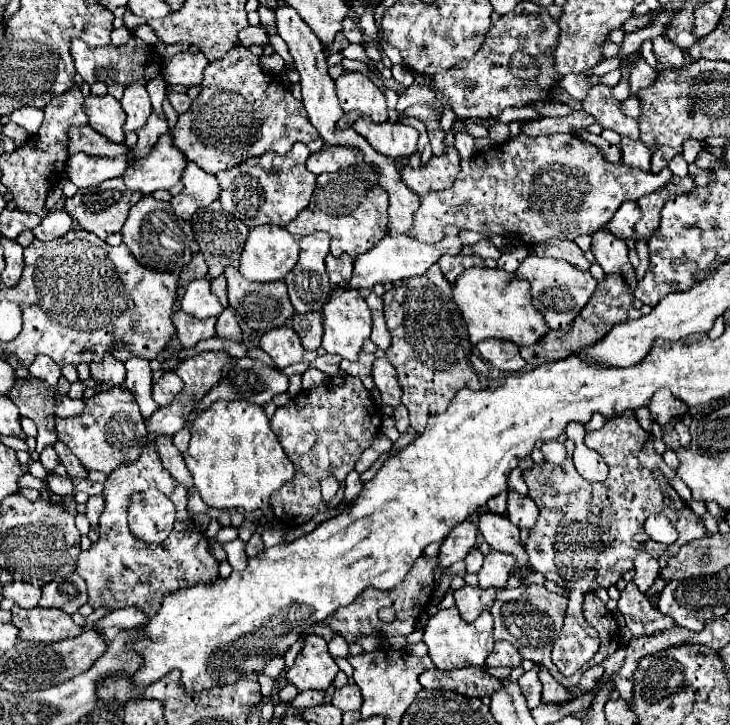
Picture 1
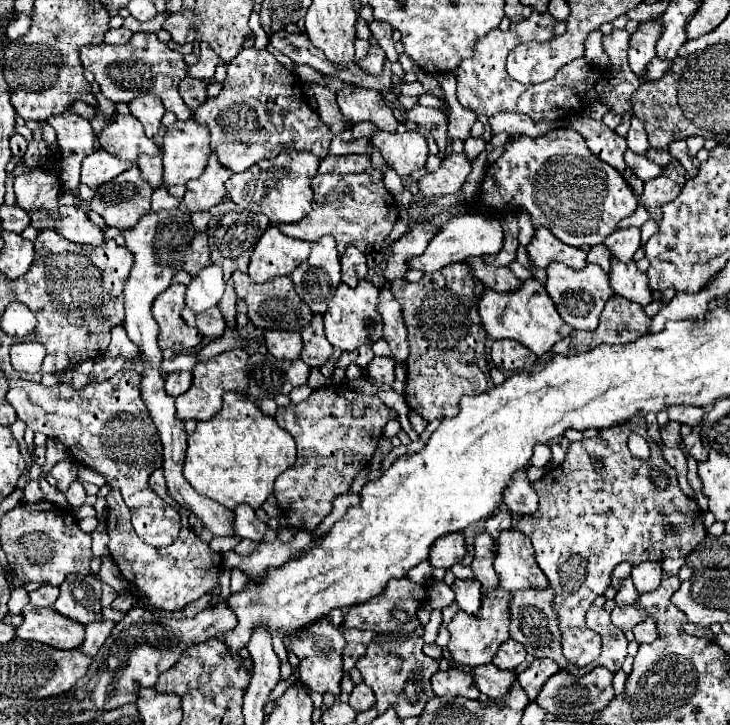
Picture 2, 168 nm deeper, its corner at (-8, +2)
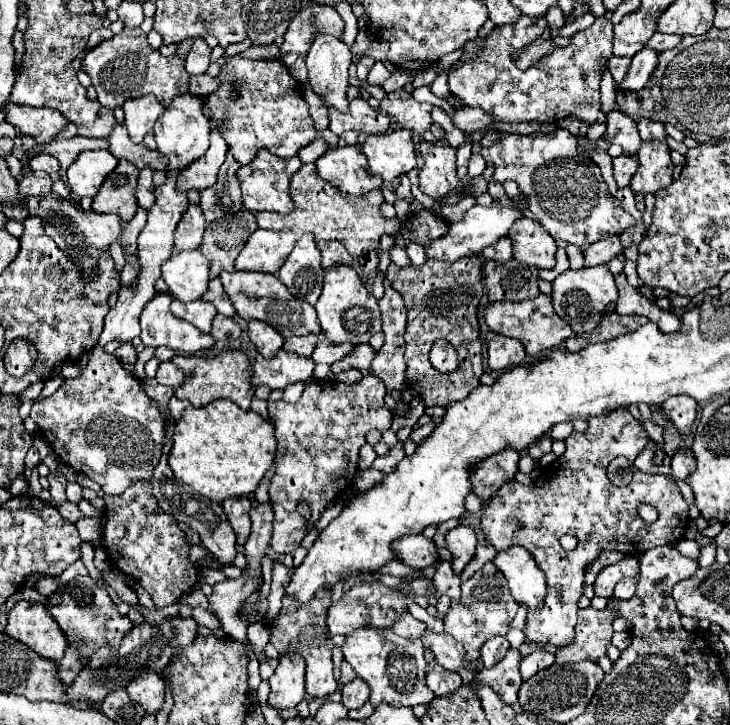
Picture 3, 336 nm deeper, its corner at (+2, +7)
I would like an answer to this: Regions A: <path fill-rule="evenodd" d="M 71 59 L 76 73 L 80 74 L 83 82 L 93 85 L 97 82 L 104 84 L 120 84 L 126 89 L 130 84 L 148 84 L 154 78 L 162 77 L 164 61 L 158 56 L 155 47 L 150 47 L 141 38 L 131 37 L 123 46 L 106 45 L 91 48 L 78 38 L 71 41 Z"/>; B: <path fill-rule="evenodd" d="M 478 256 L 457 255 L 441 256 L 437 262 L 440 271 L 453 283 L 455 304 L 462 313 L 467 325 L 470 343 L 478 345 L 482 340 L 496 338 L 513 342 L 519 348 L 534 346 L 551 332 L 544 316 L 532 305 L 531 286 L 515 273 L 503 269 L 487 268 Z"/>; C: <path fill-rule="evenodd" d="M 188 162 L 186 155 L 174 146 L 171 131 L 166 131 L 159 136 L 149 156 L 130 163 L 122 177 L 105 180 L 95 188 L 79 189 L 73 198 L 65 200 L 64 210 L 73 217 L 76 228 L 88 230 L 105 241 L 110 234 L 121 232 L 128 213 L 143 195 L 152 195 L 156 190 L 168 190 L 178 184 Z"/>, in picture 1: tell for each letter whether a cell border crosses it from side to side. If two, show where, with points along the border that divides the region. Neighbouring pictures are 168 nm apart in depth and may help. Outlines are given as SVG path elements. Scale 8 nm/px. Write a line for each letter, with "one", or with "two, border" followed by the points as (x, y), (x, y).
A: one
B: two, border (486, 268), (470, 267), (453, 283)
C: two, border (120, 177), (129, 188), (138, 190), (142, 195)

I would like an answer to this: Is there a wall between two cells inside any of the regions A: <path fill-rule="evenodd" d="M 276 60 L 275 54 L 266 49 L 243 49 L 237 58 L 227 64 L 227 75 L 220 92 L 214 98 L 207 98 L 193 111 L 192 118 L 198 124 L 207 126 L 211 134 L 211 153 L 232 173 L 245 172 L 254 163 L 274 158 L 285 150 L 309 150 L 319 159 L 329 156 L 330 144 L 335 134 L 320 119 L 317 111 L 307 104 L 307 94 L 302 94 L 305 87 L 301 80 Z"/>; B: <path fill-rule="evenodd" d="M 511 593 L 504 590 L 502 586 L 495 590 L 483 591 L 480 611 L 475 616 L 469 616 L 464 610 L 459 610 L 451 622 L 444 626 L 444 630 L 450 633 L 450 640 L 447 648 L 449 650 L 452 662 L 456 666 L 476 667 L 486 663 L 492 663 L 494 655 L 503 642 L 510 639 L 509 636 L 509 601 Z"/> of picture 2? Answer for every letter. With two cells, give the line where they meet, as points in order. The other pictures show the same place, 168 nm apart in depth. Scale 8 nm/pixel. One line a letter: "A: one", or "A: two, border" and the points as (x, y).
A: one
B: one

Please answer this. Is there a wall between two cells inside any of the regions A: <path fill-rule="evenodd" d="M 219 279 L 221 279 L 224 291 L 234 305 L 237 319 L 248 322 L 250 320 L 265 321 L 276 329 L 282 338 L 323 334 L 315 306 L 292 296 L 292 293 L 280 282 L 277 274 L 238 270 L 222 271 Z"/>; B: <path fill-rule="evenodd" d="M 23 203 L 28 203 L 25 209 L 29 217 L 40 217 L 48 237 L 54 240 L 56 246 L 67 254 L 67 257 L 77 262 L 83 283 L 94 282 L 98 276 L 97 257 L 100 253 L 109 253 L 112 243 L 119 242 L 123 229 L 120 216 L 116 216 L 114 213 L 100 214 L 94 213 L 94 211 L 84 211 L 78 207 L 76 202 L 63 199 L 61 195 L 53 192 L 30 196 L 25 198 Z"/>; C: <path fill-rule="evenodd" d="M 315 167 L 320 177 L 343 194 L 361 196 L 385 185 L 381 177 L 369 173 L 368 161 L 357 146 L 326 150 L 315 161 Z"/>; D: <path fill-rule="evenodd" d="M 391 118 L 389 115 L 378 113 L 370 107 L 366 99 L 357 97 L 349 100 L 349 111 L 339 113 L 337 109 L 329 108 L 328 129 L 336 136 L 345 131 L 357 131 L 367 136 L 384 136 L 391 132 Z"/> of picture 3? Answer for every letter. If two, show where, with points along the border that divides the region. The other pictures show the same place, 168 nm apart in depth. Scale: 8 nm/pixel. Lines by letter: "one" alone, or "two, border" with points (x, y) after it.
A: one
B: one
C: one
D: one

